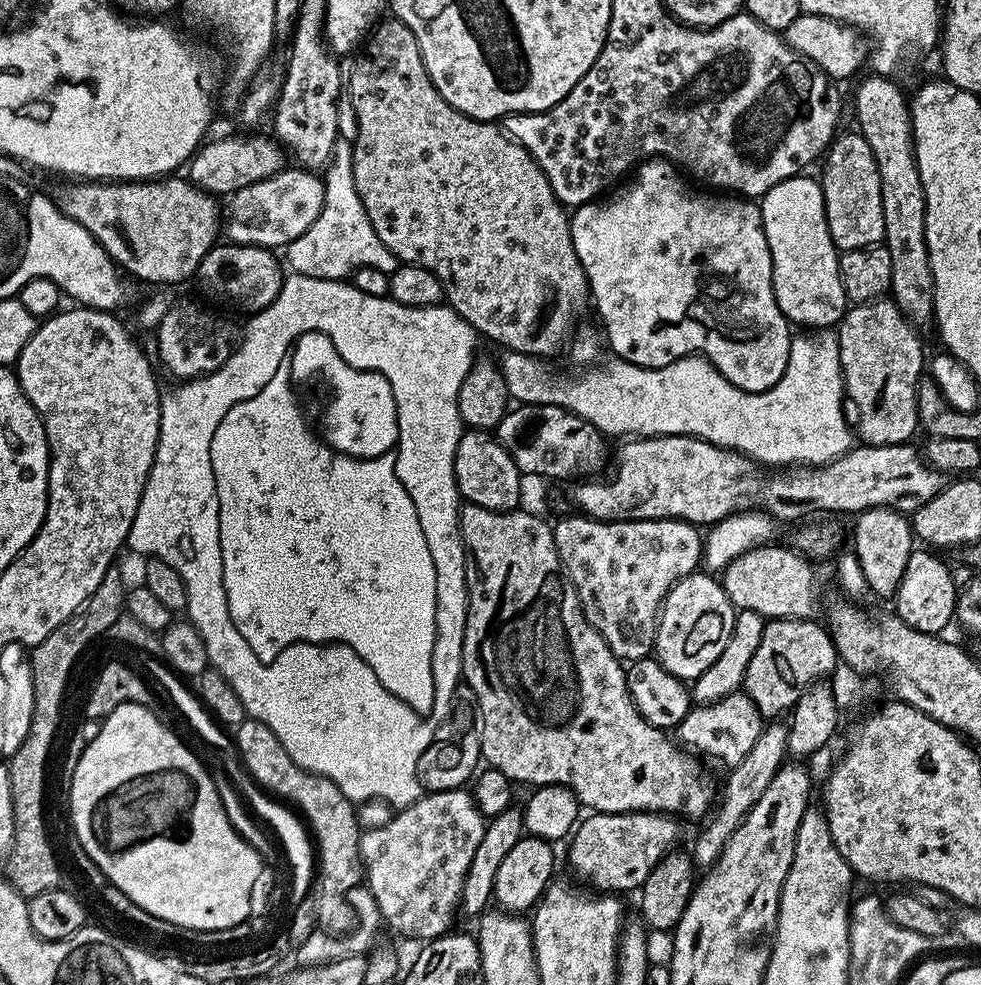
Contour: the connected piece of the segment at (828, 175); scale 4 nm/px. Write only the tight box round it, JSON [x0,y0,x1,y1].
[823,131,883,252]

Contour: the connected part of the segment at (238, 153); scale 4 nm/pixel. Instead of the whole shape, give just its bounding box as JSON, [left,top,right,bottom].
[186,134,286,198]

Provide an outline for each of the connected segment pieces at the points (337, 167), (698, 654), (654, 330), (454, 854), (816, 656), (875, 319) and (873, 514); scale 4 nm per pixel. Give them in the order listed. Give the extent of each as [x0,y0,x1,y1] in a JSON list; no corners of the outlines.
[[284,135,400,282],[654,570,737,682],[570,158,794,392],[360,787,486,942],[742,619,838,718],[838,298,926,447],[852,508,914,597]]

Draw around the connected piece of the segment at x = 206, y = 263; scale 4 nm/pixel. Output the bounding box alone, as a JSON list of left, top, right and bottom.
[197,242,284,314]

